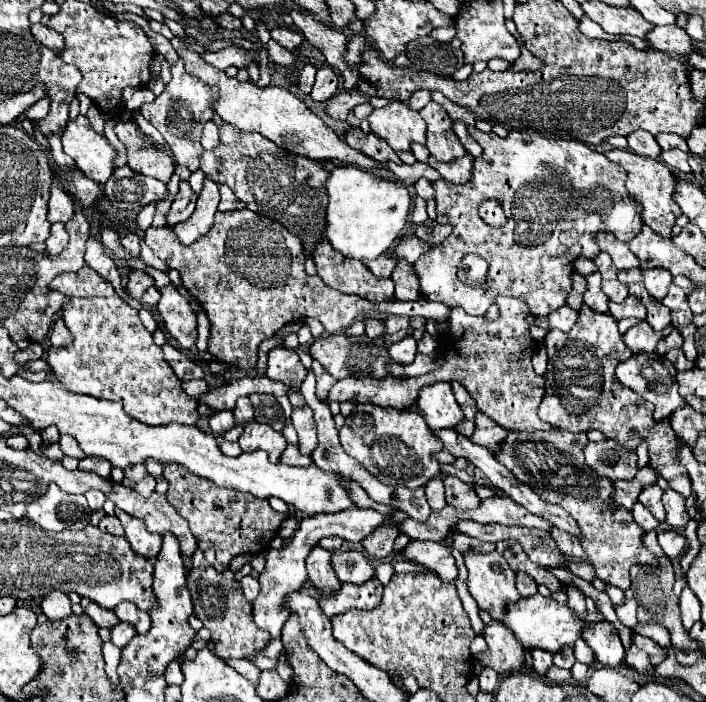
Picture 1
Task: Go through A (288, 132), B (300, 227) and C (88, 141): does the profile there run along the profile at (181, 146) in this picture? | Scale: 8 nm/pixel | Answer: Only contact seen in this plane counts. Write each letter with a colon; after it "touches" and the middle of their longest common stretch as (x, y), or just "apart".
A: touches (203, 81)
B: touches (199, 159)
C: apart

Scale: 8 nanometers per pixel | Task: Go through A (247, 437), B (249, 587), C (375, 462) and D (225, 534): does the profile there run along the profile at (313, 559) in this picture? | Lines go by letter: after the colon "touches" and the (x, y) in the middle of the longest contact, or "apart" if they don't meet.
A: apart
B: apart
C: apart
D: apart

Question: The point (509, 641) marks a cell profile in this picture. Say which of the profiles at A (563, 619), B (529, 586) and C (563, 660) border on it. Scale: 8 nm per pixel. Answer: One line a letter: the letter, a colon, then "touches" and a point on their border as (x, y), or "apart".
A: touches (513, 634)
B: apart
C: apart

